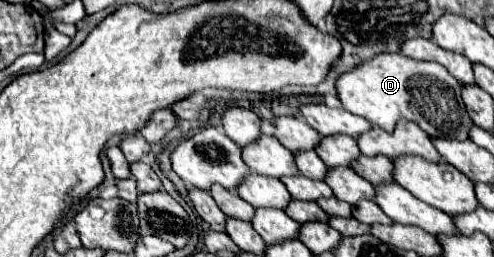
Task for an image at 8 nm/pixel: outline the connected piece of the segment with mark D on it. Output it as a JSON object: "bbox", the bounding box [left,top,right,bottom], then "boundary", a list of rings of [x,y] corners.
{"bbox":[335,53,473,139],"boundary":[[[381,53],[343,73],[335,83],[335,89],[343,109],[365,117],[371,125],[379,125],[385,131],[393,131],[399,117],[405,117],[417,123],[431,137],[469,139],[473,121],[465,113],[461,85],[439,63],[417,61],[401,53]]]}

